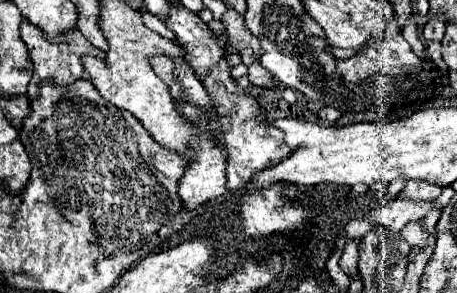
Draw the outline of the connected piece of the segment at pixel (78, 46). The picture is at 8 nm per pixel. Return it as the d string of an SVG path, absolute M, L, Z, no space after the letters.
M25 19L21 21L21 37L25 41L25 45L29 47L29 55L31 55L31 61L35 65L35 73L31 77L31 83L29 83L29 91L27 91L27 97L29 99L35 99L37 97L37 91L41 87L43 81L51 79L55 85L69 85L69 83L75 83L77 79L85 79L85 69L83 69L83 63L81 63L81 57L83 55L93 55L97 59L105 59L105 53L97 47L93 47L83 35L81 31L69 31L69 41L67 43L61 43L61 45L51 45L37 27L29 25Z

